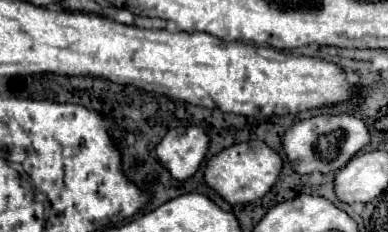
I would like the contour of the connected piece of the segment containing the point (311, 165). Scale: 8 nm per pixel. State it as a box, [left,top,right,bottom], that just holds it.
[281,116,369,176]

